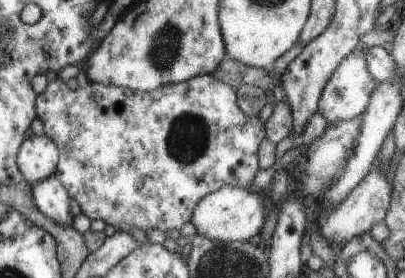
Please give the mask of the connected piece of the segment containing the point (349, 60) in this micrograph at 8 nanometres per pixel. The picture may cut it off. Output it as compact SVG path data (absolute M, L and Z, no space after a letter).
M359 46L351 50L331 74L319 97L316 111L321 113L328 124L357 117L366 109L371 93L378 84L366 69L366 50Z

